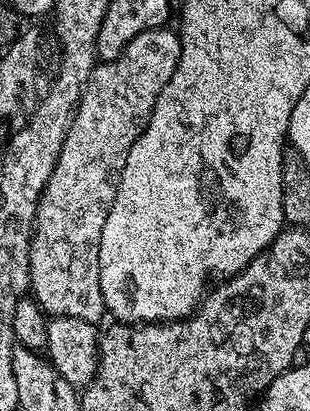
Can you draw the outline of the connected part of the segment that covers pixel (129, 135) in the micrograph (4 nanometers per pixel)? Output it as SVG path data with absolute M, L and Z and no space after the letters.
M170 26L144 30L128 42L128 46L114 60L95 63L94 73L87 78L72 126L66 131L60 158L48 178L48 186L34 219L34 235L30 246L30 292L47 317L84 318L92 325L107 315L104 294L100 290L100 234L108 222L108 210L116 198L128 150L136 142L143 128L150 123L150 115L178 65L182 42L177 31Z

